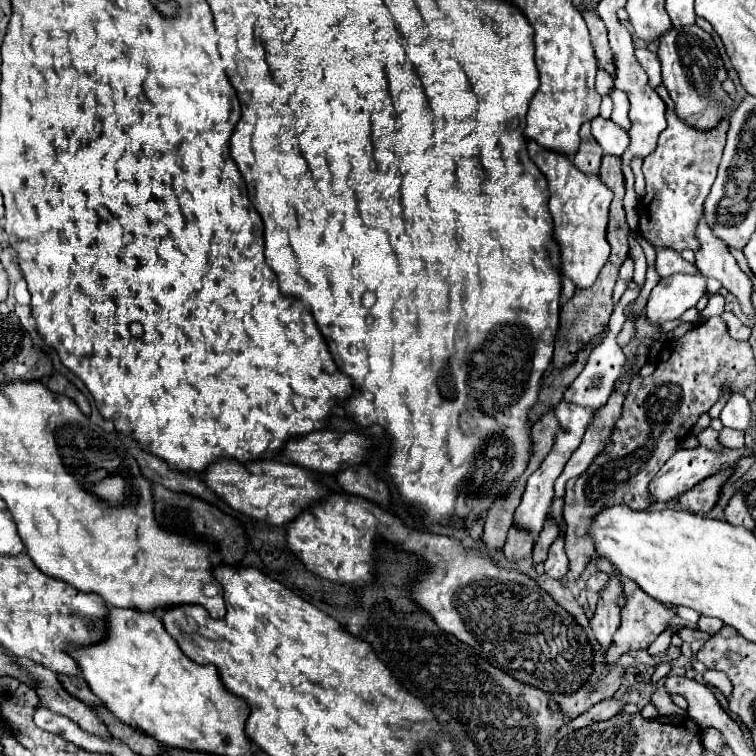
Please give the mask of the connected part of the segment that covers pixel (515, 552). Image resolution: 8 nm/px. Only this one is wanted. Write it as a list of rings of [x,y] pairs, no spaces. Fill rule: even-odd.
[[[510,527],[510,531],[508,531],[508,541],[506,541],[506,545],[504,545],[502,551],[504,551],[506,559],[520,561],[520,559],[530,557],[532,547],[534,547],[534,541],[532,541],[530,533]]]

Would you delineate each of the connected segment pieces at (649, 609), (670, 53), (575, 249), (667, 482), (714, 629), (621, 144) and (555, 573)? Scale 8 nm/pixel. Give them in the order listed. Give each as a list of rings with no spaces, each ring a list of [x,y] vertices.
[[[626,579],[624,581],[624,593],[626,593],[626,607],[622,609],[622,623],[618,627],[618,631],[614,633],[614,641],[612,641],[612,647],[608,649],[608,655],[606,655],[606,661],[608,665],[614,665],[618,663],[618,659],[624,655],[624,653],[630,653],[630,651],[636,651],[636,649],[648,649],[650,643],[668,627],[670,619],[676,615],[672,609],[666,609],[662,603],[658,603],[656,599],[652,599],[650,595],[646,595],[634,581]]]
[[[698,25],[672,29],[658,39],[658,57],[662,61],[664,85],[676,105],[680,121],[698,131],[710,131],[718,127],[720,121],[730,119],[730,113],[736,109],[736,101],[722,89],[722,81],[728,79],[728,71],[710,33]]]
[[[528,141],[528,155],[540,167],[548,179],[550,189],[550,213],[554,219],[554,237],[560,243],[562,275],[570,277],[576,287],[590,287],[602,265],[610,257],[610,245],[606,241],[608,207],[612,203],[612,191],[600,181],[600,175],[584,175],[568,155],[544,149],[536,141]]]
[[[696,447],[696,449],[680,449],[676,451],[668,461],[666,465],[662,465],[662,469],[656,473],[656,477],[652,479],[652,485],[650,485],[650,493],[654,493],[654,499],[658,501],[670,501],[674,497],[678,497],[680,493],[692,489],[698,481],[702,481],[704,477],[712,475],[712,473],[718,473],[720,469],[728,467],[728,465],[734,465],[738,459],[746,457],[750,451],[746,449],[724,449],[724,451],[708,451],[704,447]]]
[[[700,617],[700,621],[698,621],[698,629],[700,629],[700,631],[706,631],[706,633],[710,633],[710,635],[718,633],[722,625],[724,625],[722,621],[716,621],[716,619],[712,619],[712,617]]]
[[[602,115],[592,119],[592,135],[600,143],[602,151],[608,155],[622,155],[628,147],[628,133],[612,119],[604,119]]]
[[[560,533],[558,539],[552,543],[544,567],[546,567],[546,575],[550,575],[554,579],[562,579],[566,575],[566,571],[568,571],[568,557],[564,553],[564,533]]]

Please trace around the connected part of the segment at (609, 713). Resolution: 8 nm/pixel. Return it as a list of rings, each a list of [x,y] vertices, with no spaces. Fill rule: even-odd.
[[[606,699],[606,701],[600,701],[596,703],[594,707],[590,707],[586,713],[582,713],[582,717],[574,717],[570,723],[568,723],[568,729],[570,731],[576,731],[580,727],[588,727],[592,723],[598,723],[598,721],[606,721],[614,715],[620,713],[624,703],[620,703],[618,699]]]

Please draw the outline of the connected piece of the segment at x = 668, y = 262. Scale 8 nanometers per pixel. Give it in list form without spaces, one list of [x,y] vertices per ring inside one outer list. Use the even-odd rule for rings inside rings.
[[[662,249],[656,253],[656,271],[660,277],[666,277],[666,275],[674,275],[674,273],[698,273],[698,269],[684,261],[680,257],[680,253],[672,251],[672,249]]]

